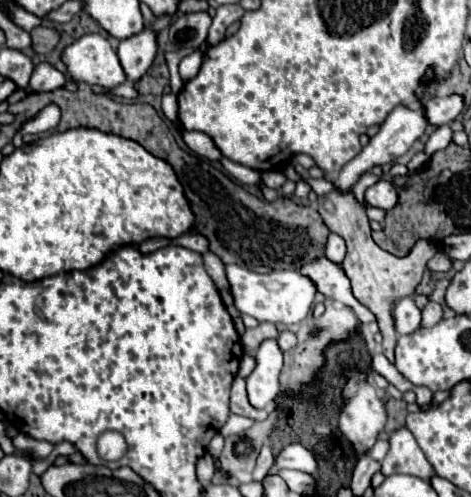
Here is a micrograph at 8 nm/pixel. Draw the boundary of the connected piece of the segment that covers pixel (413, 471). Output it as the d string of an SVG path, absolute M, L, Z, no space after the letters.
M401 428L393 434L385 434L385 438L389 438L391 444L391 450L381 462L381 474L385 478L393 474L409 474L421 480L431 480L435 476L435 468L429 464L407 428Z

